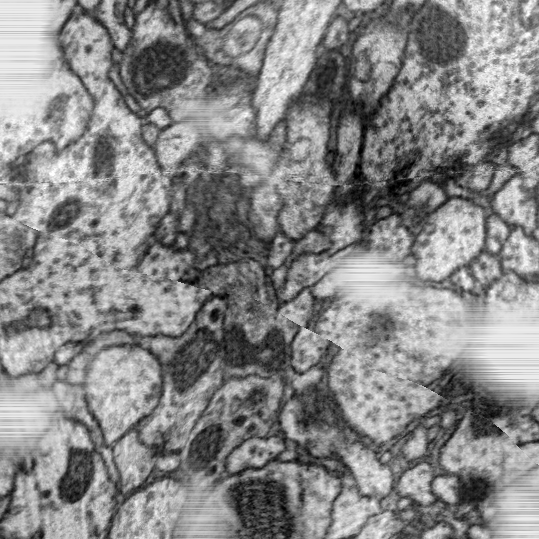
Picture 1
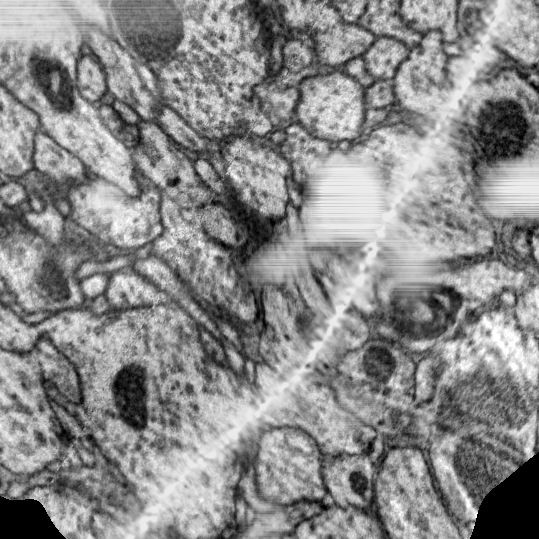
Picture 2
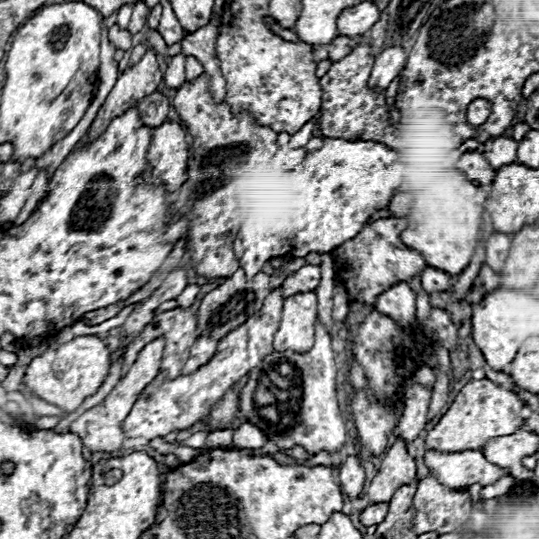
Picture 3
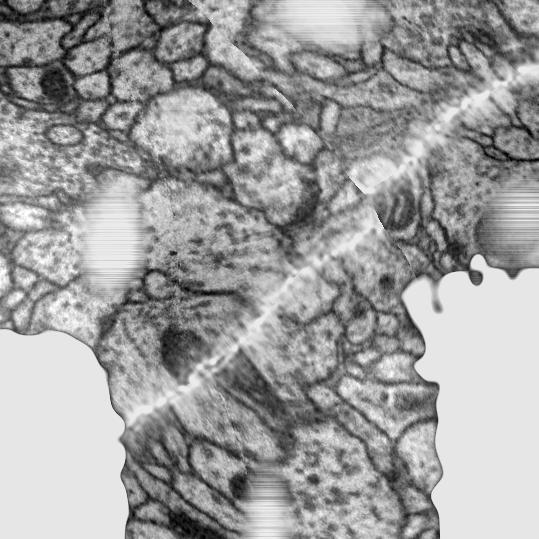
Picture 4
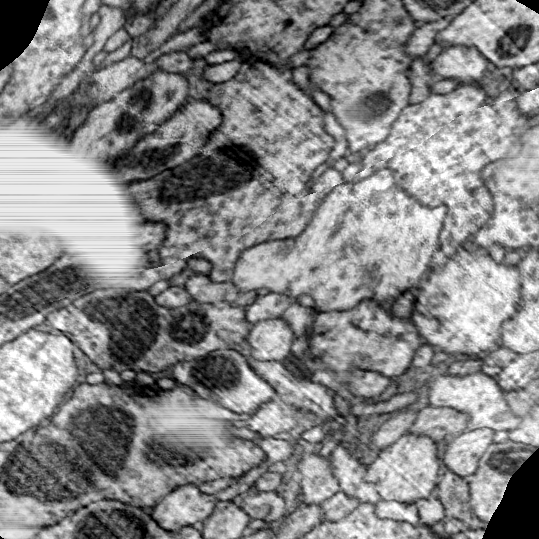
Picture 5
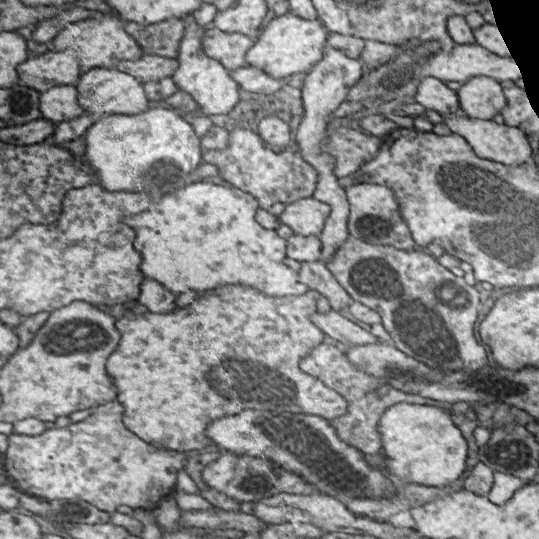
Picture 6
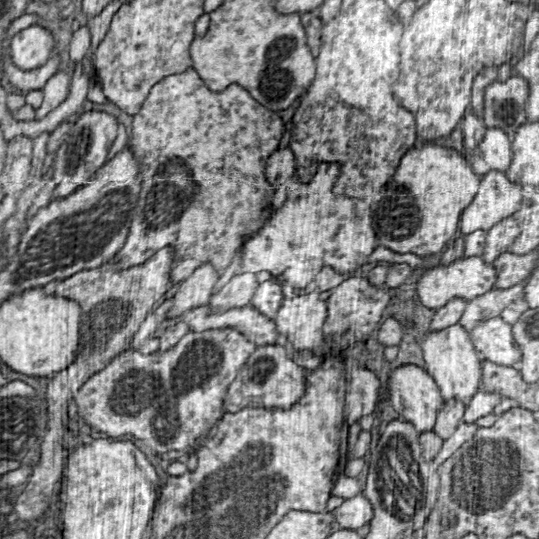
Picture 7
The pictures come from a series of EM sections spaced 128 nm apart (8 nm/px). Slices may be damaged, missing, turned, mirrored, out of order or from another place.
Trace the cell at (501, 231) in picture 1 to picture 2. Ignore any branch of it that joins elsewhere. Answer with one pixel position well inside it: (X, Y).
(356, 67)

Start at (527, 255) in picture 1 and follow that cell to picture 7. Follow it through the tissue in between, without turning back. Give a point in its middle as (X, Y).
(499, 239)

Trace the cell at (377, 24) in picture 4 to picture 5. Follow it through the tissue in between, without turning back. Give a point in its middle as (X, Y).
(349, 473)

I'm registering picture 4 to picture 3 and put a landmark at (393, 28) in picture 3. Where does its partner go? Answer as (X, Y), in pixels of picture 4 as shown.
(5, 227)

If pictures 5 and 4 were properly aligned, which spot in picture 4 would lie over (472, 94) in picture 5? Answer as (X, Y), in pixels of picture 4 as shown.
(9, 253)

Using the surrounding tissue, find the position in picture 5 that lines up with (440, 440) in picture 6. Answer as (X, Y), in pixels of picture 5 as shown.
(0, 249)

